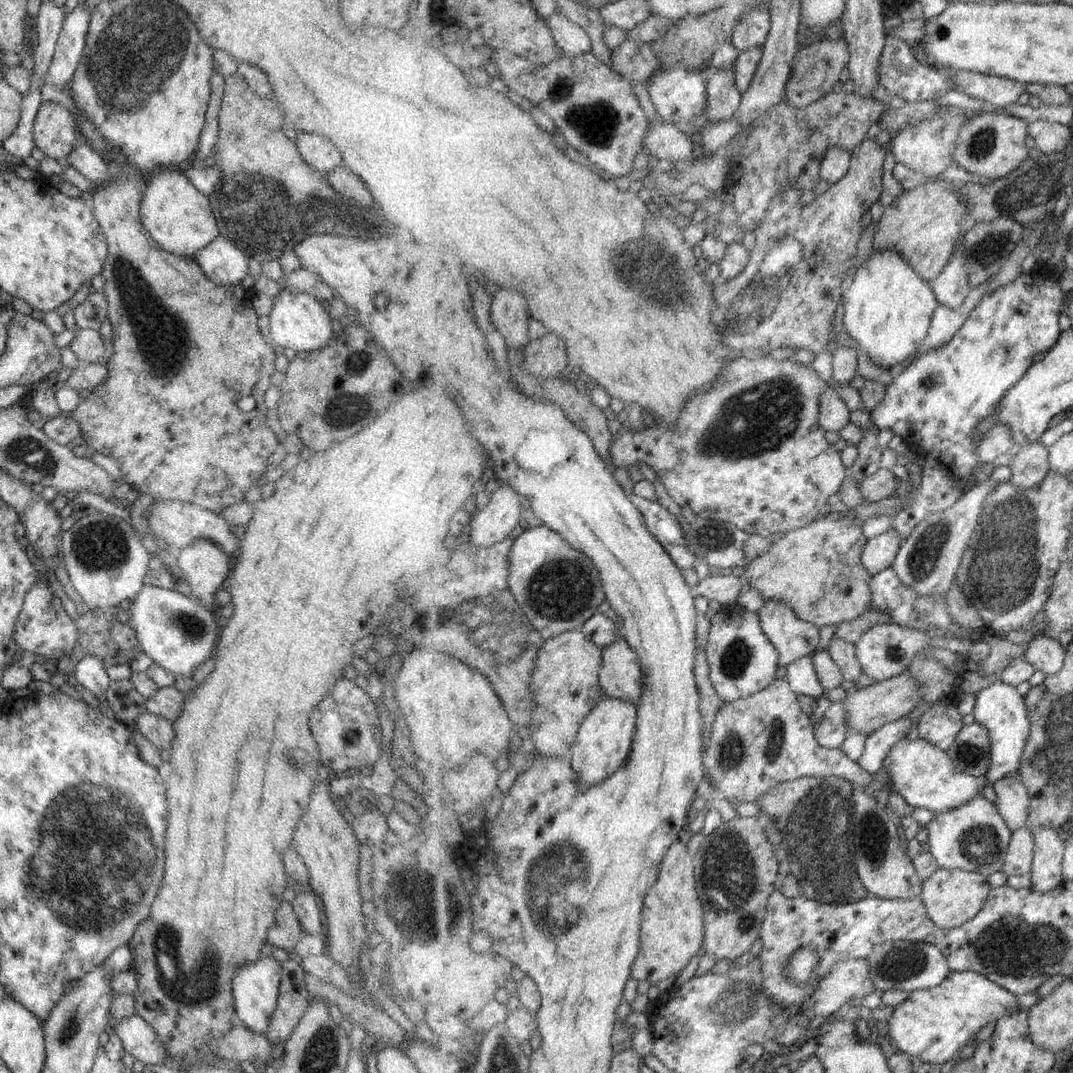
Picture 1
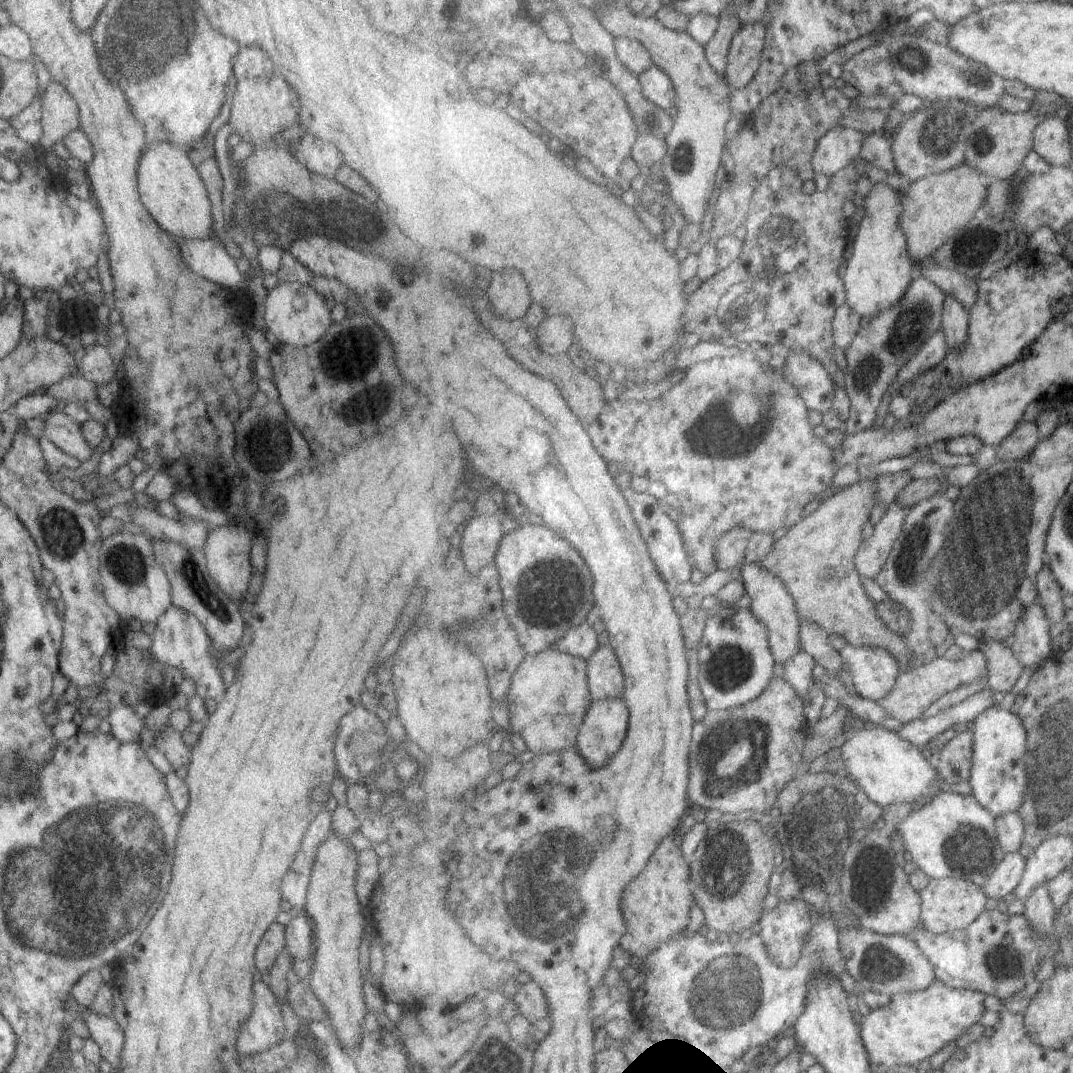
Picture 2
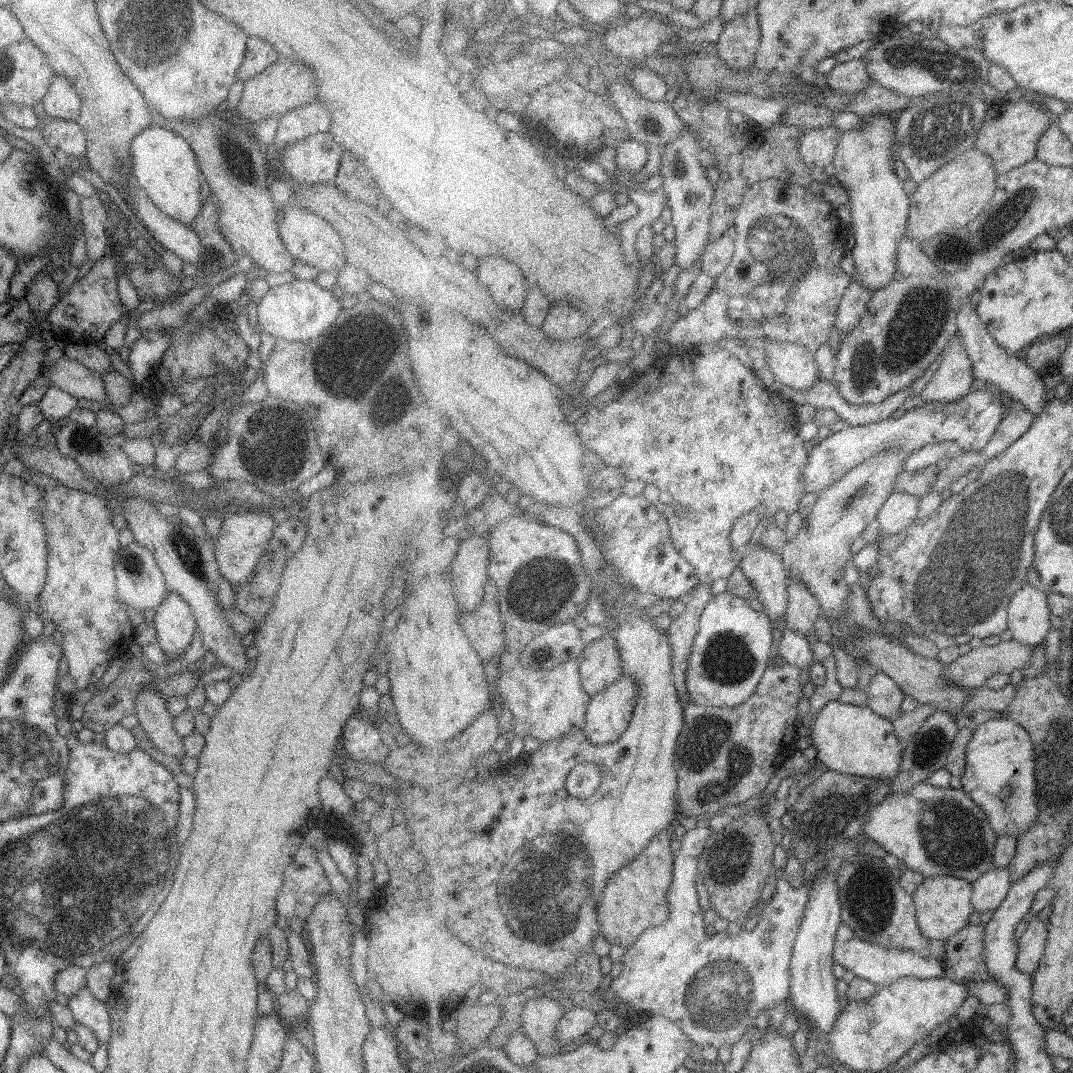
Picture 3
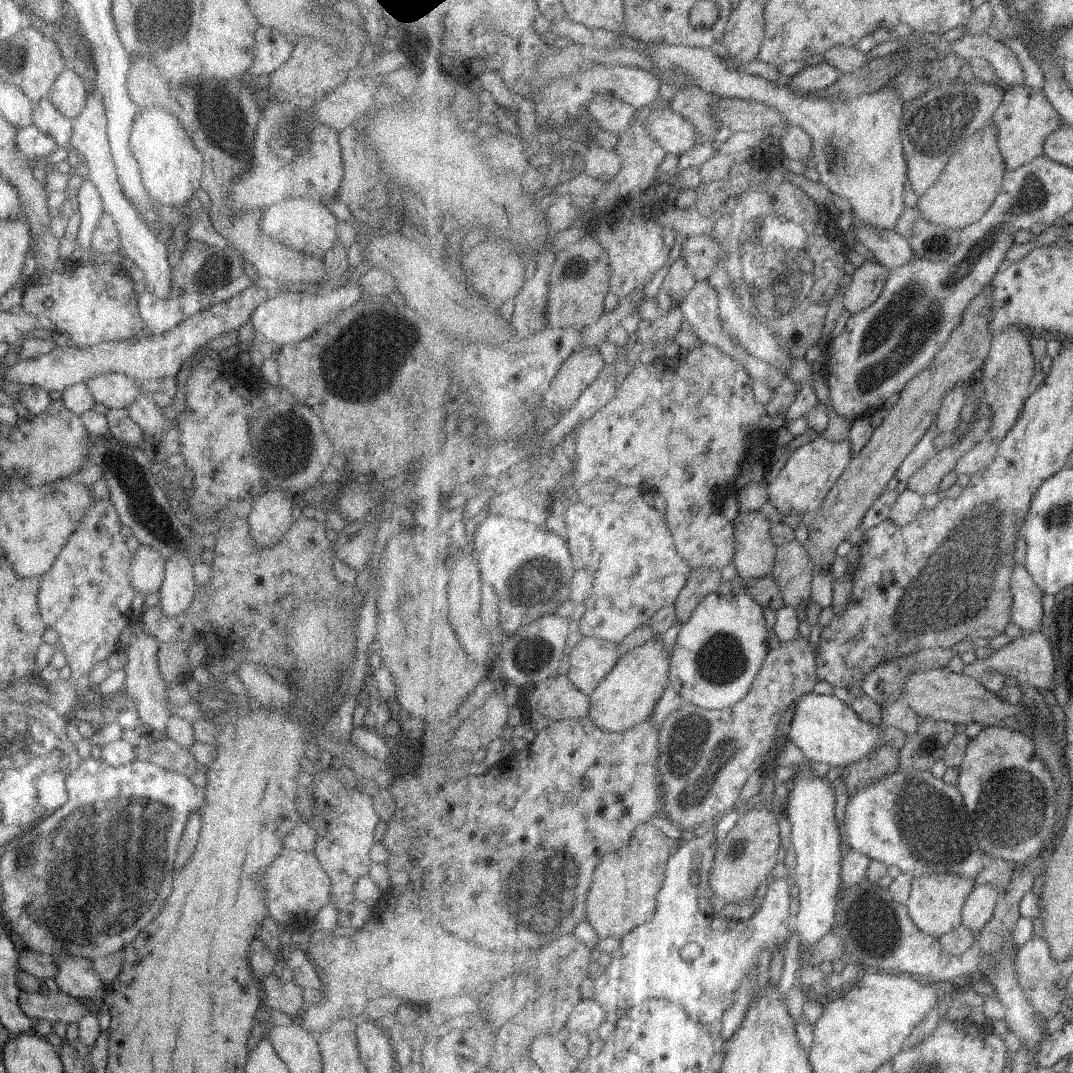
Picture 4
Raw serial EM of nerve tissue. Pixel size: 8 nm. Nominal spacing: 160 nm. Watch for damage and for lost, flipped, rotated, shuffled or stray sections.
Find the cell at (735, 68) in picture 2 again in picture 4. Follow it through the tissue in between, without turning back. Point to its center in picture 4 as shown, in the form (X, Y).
(745, 36)

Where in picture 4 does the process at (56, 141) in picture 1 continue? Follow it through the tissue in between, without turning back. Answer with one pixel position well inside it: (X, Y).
(67, 94)

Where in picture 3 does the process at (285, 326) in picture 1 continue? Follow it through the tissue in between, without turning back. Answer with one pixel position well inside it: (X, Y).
(299, 311)

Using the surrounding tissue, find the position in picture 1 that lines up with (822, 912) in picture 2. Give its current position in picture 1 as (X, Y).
(823, 912)

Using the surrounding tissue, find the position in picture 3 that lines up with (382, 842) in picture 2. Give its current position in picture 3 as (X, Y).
(382, 842)

